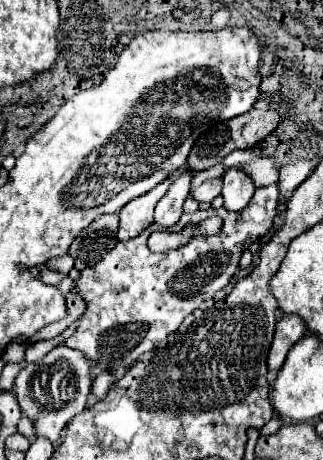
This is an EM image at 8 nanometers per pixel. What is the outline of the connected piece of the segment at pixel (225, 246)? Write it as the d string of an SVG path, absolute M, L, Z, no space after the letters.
M269 184L257 188L249 206L237 214L227 212L225 208L183 214L169 230L177 232L185 224L201 222L217 214L225 222L223 232L209 238L197 236L187 246L167 254L151 254L147 248L149 234L163 230L159 224L151 224L139 236L127 242L117 242L103 260L87 266L79 280L73 280L73 290L83 298L87 310L81 316L77 332L65 344L81 350L89 360L101 362L109 370L133 366L143 352L153 350L171 332L175 332L187 314L211 300L215 292L229 284L239 268L243 250L273 228L273 220L279 216L281 204L283 200L279 194L279 184Z

